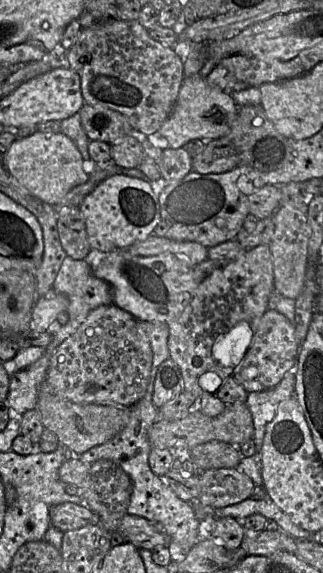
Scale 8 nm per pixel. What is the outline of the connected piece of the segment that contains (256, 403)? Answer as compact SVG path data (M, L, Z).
M291 368L275 387L248 393L246 404L251 412L256 452L260 453L267 424L275 417L279 405L295 392L297 368Z

